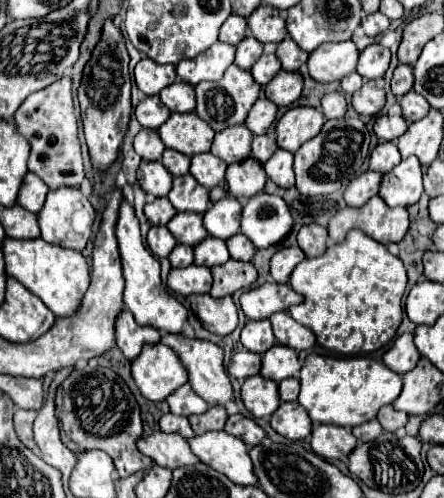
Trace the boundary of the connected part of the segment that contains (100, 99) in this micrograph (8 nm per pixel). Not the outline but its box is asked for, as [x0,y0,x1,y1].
[79,17,131,169]

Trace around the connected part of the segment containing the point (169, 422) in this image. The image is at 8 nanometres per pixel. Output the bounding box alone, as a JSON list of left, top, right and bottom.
[159,413,193,439]

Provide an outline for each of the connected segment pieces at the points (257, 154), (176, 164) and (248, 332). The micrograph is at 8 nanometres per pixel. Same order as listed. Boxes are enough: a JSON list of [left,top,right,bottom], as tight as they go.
[[251,135,277,163],[161,149,189,175],[241,319,275,353]]

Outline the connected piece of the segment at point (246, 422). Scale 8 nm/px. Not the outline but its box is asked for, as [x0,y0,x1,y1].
[225,413,265,447]

